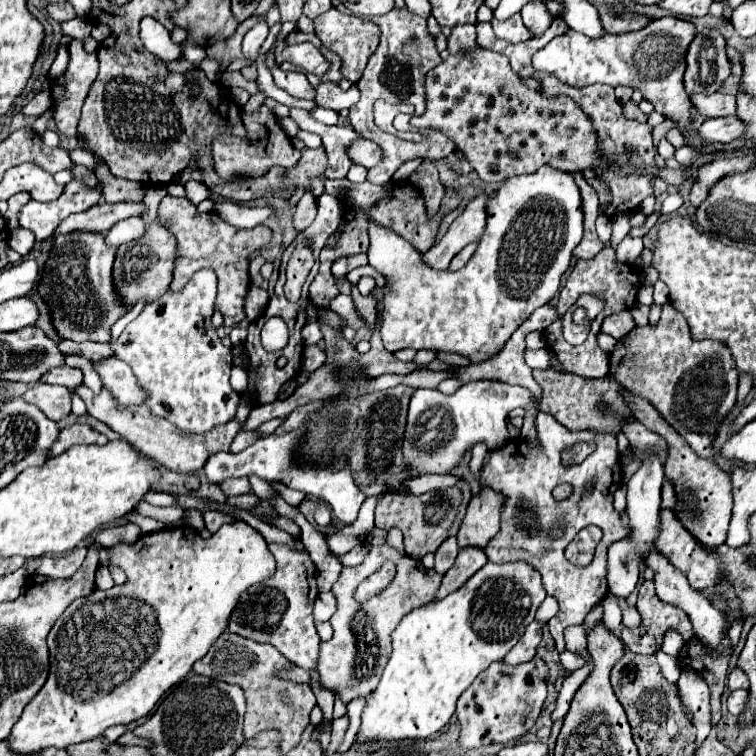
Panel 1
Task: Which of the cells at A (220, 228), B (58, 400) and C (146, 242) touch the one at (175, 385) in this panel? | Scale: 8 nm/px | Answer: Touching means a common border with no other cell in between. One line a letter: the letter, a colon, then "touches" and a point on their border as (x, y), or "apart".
A: touches (192, 277)
B: apart
C: touches (158, 297)

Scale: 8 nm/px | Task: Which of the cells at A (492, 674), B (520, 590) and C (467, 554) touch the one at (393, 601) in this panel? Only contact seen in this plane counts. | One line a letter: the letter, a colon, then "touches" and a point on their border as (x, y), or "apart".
A: apart
B: touches (391, 644)
C: touches (438, 589)

